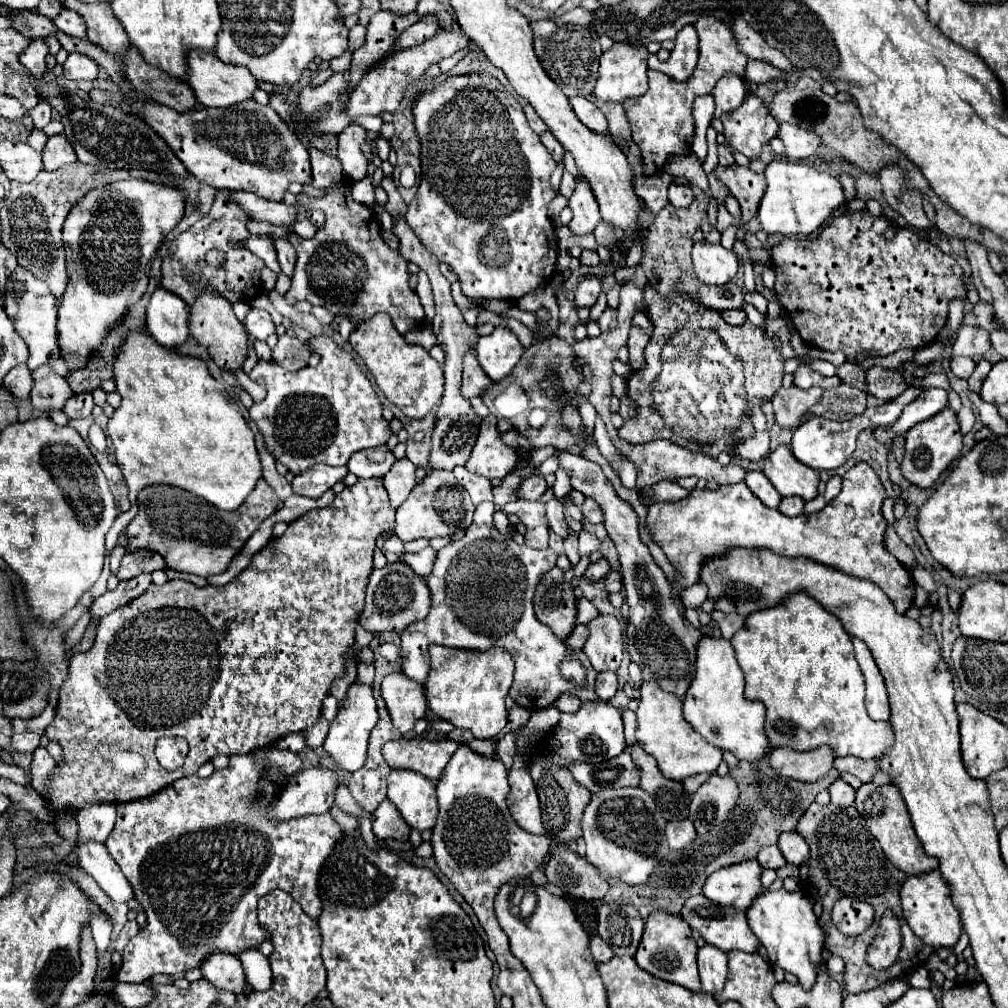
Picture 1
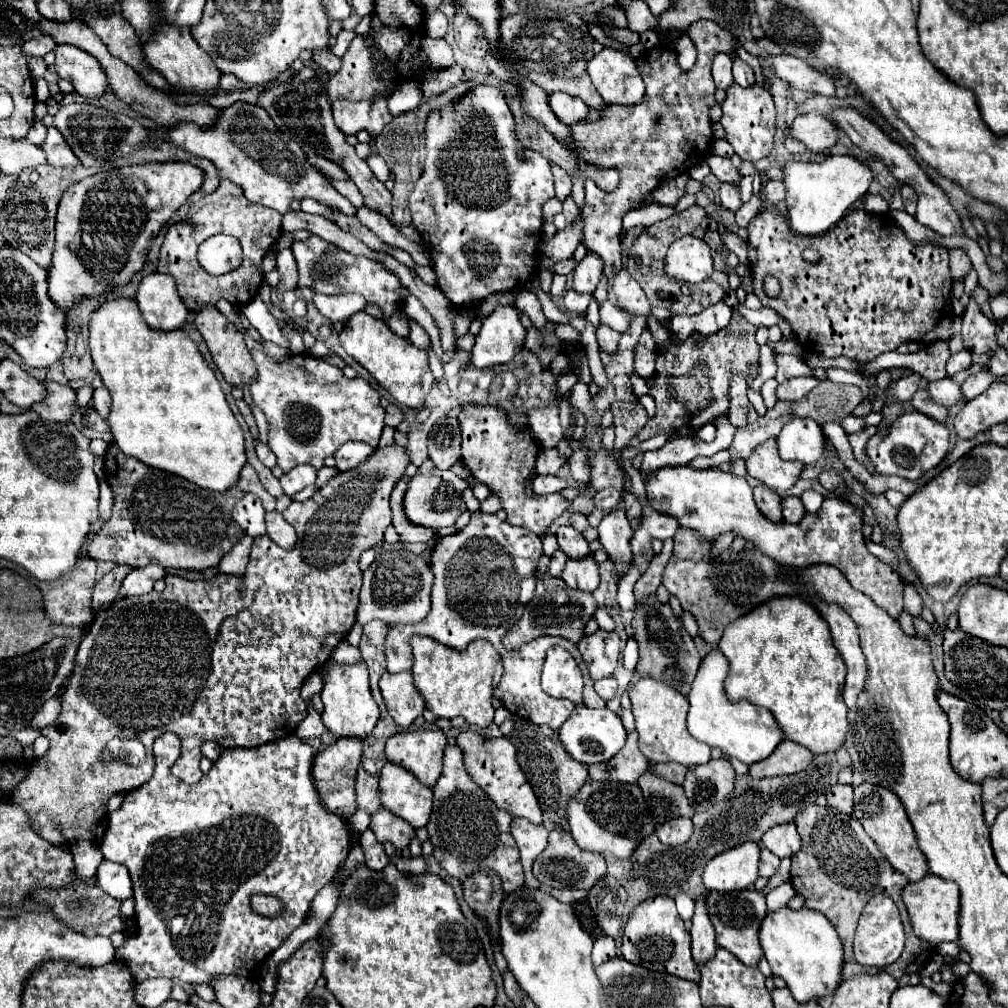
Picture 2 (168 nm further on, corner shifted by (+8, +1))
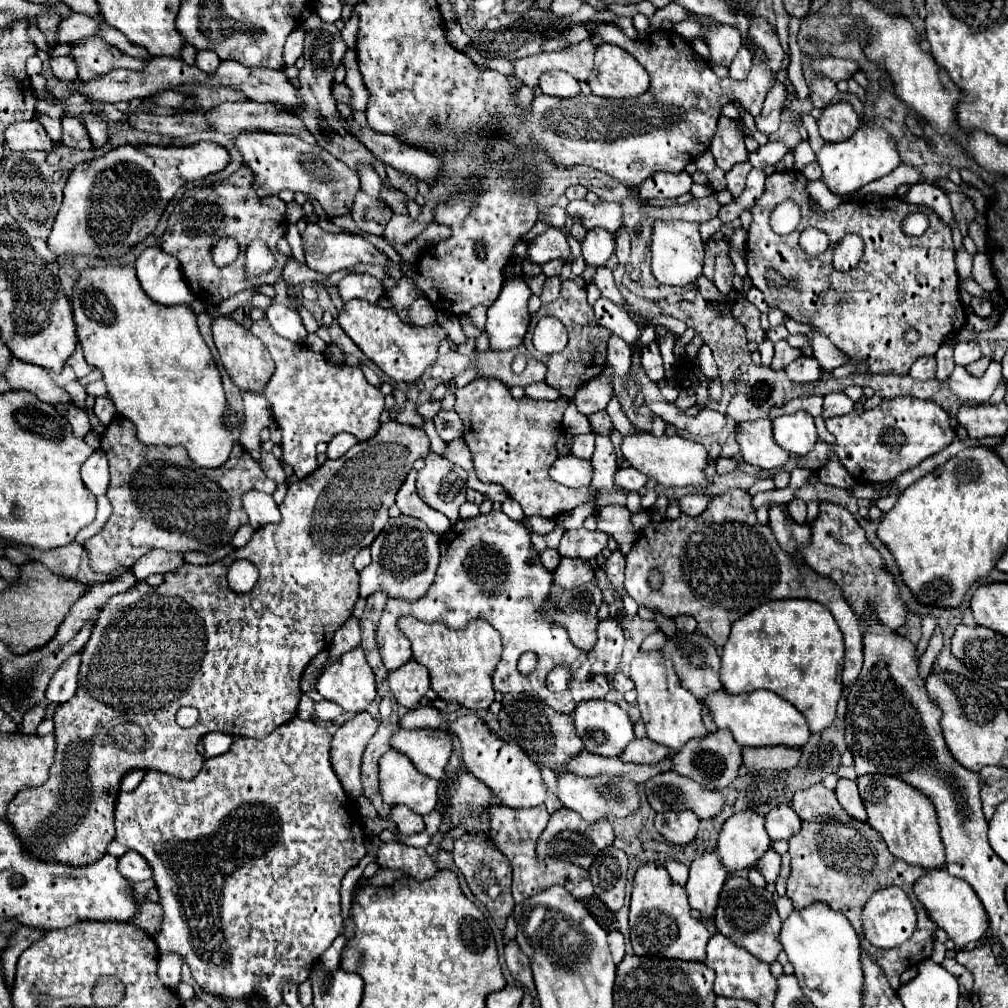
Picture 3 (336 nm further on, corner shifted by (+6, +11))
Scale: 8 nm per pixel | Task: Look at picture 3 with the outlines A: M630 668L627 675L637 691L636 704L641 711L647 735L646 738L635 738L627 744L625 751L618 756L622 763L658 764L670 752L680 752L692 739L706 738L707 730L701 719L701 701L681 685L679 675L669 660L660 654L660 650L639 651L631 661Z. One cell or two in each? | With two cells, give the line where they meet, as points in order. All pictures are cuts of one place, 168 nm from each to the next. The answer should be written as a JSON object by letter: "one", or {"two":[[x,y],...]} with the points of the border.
{"A":{"two":[[646,738],[649,737],[654,742],[665,745],[671,751]]}}

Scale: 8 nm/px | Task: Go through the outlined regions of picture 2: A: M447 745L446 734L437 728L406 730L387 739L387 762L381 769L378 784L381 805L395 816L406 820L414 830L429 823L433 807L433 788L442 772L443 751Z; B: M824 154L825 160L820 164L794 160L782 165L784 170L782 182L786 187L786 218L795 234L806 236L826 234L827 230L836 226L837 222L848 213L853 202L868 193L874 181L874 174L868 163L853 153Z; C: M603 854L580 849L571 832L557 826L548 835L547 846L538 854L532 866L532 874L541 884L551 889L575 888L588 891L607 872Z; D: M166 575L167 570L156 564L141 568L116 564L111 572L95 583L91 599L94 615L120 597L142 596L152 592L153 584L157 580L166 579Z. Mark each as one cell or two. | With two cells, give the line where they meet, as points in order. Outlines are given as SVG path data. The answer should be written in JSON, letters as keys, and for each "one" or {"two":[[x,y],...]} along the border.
{"A":{"two":[[387,761],[402,765],[422,783],[432,789]]},"B":"one","C":"one","D":{"two":[[132,568],[121,582],[119,588],[120,596]]}}

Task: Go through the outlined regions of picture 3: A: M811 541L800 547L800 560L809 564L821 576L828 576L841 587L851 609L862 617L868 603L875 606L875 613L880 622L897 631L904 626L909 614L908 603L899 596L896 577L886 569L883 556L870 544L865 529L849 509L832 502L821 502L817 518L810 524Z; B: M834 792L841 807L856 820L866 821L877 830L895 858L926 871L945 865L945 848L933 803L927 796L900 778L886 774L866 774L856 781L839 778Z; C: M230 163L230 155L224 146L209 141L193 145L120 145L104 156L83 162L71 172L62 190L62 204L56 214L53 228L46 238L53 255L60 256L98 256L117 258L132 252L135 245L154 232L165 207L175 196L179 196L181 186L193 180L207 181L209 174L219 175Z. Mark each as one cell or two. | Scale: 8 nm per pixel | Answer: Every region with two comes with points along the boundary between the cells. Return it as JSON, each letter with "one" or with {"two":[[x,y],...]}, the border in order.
{"A":"one","B":{"two":[[856,781],[859,796],[866,813],[866,820]]},"C":"one"}

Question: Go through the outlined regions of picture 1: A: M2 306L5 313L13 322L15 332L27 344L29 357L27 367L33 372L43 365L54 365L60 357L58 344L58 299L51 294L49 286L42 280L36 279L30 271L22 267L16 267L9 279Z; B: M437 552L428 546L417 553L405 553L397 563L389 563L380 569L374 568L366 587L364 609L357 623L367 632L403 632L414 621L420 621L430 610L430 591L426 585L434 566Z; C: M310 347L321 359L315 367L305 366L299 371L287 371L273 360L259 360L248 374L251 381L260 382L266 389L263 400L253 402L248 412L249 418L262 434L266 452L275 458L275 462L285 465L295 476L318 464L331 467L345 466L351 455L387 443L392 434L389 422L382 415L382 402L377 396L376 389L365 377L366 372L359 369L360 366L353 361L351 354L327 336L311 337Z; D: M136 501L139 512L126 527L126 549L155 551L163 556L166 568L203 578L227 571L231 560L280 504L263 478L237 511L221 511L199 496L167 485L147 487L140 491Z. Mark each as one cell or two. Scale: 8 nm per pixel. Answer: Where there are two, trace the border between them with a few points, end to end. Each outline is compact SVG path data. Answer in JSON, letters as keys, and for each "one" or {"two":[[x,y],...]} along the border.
{"A":"one","B":{"two":[[399,560],[412,570],[425,580]]},"C":"one","D":"one"}

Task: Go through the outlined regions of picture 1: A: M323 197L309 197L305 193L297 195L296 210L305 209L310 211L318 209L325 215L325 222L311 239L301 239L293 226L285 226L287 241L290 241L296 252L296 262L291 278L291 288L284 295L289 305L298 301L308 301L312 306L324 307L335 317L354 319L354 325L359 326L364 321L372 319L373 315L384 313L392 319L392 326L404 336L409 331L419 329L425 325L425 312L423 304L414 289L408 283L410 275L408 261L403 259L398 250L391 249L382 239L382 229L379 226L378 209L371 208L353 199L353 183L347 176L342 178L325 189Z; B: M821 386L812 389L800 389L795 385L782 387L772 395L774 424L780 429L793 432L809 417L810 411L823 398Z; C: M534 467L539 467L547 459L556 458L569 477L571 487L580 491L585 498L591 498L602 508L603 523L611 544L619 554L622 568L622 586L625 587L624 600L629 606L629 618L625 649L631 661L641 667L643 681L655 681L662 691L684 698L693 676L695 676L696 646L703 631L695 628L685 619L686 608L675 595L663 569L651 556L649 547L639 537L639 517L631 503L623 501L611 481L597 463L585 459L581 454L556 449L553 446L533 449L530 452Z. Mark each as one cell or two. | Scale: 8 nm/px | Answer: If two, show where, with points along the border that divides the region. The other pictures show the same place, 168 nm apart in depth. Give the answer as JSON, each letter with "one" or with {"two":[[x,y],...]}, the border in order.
{"A":"one","B":"one","C":"one"}

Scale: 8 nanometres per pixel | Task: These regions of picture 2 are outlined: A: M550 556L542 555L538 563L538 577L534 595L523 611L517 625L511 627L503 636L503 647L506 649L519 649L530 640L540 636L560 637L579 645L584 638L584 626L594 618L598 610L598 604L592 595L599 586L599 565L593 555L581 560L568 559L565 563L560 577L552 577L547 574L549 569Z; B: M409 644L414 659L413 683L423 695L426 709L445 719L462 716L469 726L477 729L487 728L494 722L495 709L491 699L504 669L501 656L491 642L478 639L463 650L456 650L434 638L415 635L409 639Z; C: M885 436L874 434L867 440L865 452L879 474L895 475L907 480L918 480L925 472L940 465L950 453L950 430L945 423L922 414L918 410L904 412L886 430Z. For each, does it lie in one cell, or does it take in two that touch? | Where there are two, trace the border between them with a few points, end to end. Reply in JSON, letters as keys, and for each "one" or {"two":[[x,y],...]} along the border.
{"A":{"two":[[560,576],[571,588],[591,593]]},"B":"one","C":"one"}

